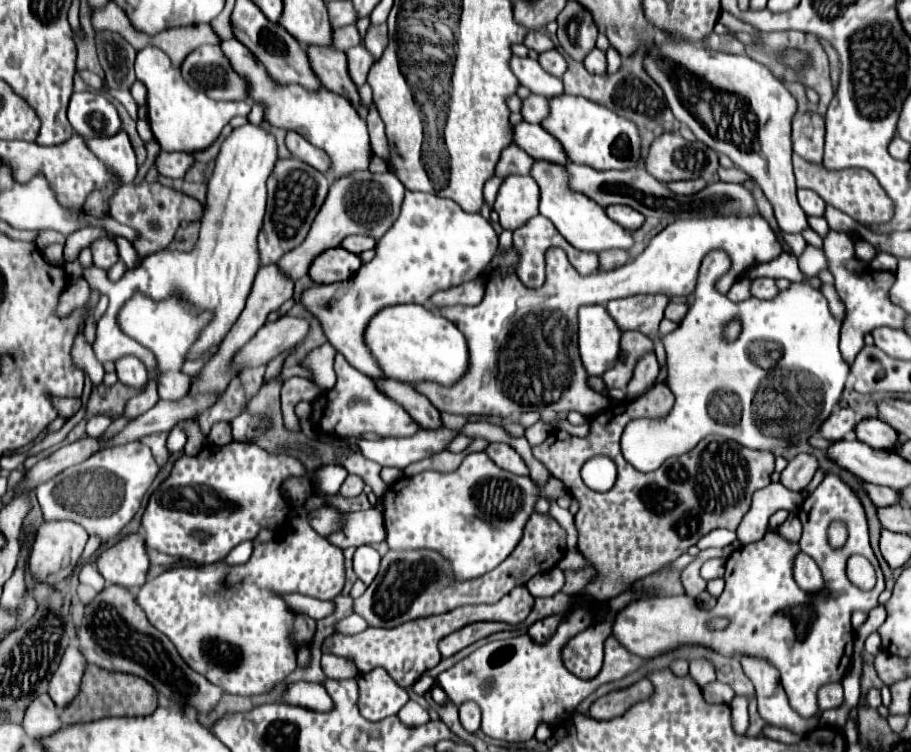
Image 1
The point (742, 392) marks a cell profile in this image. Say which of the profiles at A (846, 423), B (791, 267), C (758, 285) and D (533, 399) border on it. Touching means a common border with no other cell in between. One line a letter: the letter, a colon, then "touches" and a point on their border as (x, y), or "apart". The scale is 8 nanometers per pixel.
A: touches (831, 411)
B: touches (801, 272)
C: touches (765, 298)
D: touches (719, 277)

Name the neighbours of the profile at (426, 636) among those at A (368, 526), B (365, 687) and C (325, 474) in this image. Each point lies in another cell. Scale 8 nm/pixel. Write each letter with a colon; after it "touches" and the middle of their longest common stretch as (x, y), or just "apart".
A: apart
B: touches (388, 673)
C: apart

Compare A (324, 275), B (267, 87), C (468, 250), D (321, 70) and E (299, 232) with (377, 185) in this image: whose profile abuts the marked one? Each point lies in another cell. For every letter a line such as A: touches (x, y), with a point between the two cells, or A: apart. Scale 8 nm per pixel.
A: touches (320, 254)
B: touches (349, 173)
C: touches (395, 217)
D: apart
E: touches (307, 233)

